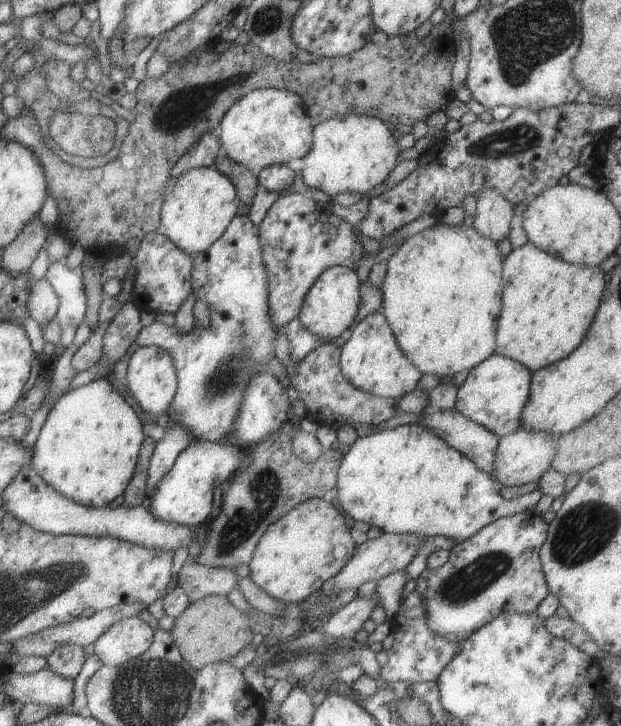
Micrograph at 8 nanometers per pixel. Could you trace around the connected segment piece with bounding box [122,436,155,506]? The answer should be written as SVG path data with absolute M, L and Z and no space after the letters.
M145 436L143 442L141 442L135 470L122 494L124 500L122 502L123 505L137 506L137 504L142 504L142 500L147 493L147 470L154 448L155 441Z

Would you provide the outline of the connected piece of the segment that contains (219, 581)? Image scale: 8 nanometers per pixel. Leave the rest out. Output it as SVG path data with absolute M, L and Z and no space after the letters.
M185 560L178 571L177 585L190 601L196 601L207 595L229 594L237 589L237 576L228 568L203 566Z

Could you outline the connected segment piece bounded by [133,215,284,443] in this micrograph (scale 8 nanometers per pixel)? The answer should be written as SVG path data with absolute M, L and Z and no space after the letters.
M235 215L223 234L203 252L192 256L191 286L195 296L203 300L209 309L208 325L202 328L193 327L187 334L181 334L175 326L167 326L153 321L149 326L141 327L133 346L158 346L166 349L171 355L175 367L177 386L171 404L165 414L177 418L177 426L181 426L192 441L209 441L221 443L227 439L229 428L239 416L239 404L245 392L247 382L259 374L268 371L267 362L275 358L275 342L284 333L284 328L275 328L267 314L267 274L261 258L258 226L255 226L248 215Z

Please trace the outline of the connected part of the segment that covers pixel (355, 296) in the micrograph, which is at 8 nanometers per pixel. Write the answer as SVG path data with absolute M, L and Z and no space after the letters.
M337 265L323 270L303 299L303 306L297 316L299 322L317 338L325 338L326 341L342 339L344 333L355 323L355 314L361 300L359 286L361 282L353 269Z

